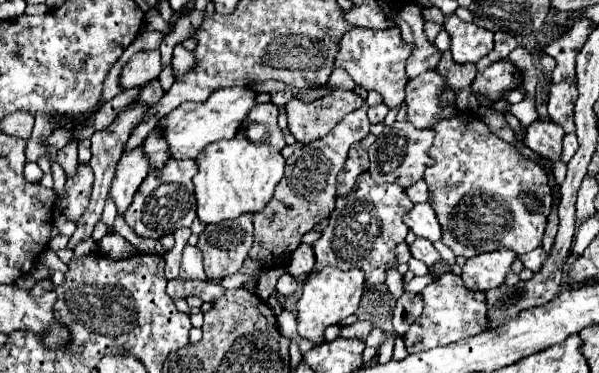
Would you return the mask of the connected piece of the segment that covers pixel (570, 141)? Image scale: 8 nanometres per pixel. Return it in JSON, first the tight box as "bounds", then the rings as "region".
{"bounds":[562,132,578,160],"region":[[[572,132],[572,134],[566,134],[564,140],[562,140],[562,146],[564,146],[564,160],[570,160],[570,156],[578,150],[578,136]]]}

